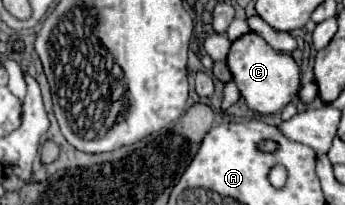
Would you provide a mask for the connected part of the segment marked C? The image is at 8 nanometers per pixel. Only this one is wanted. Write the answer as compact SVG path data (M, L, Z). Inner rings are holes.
M248 32L232 42L226 64L232 72L234 82L240 88L242 98L254 112L276 114L298 96L300 68L296 60L288 52L278 52L272 46L268 46L268 42L254 32Z

